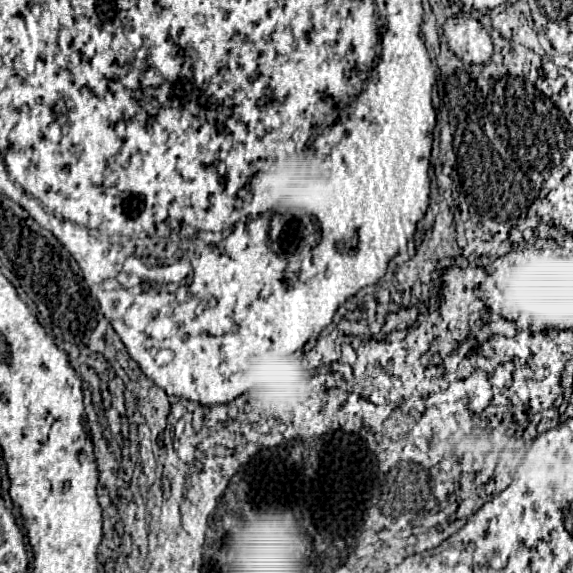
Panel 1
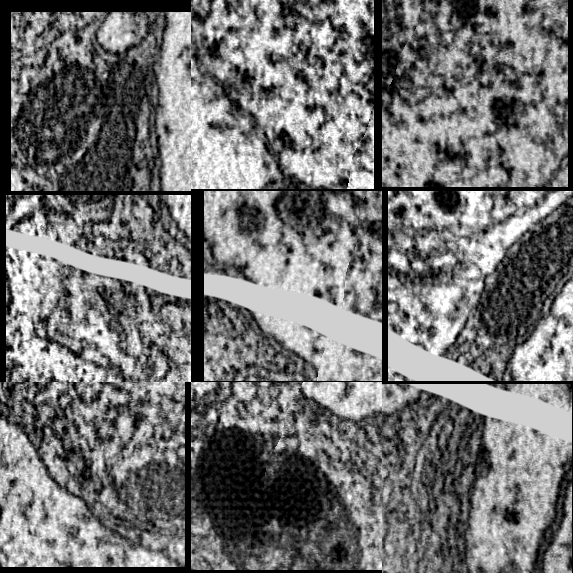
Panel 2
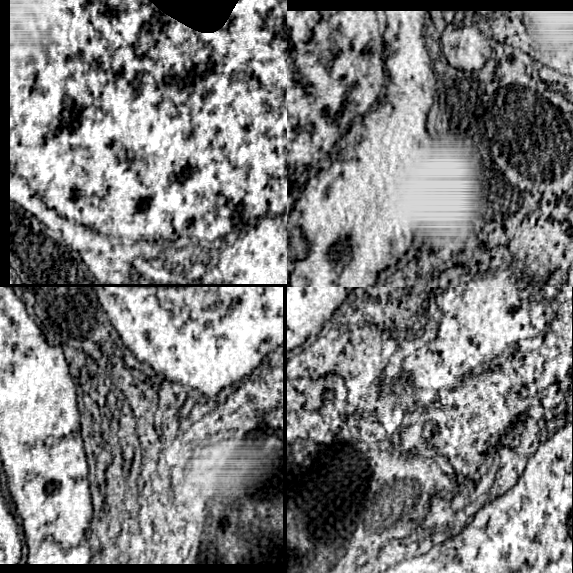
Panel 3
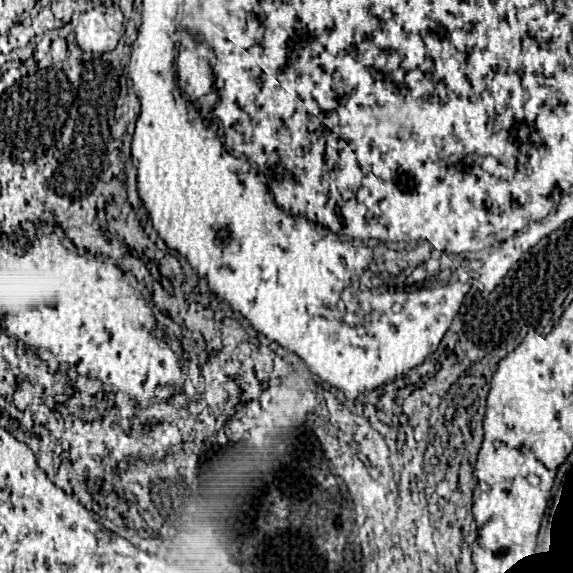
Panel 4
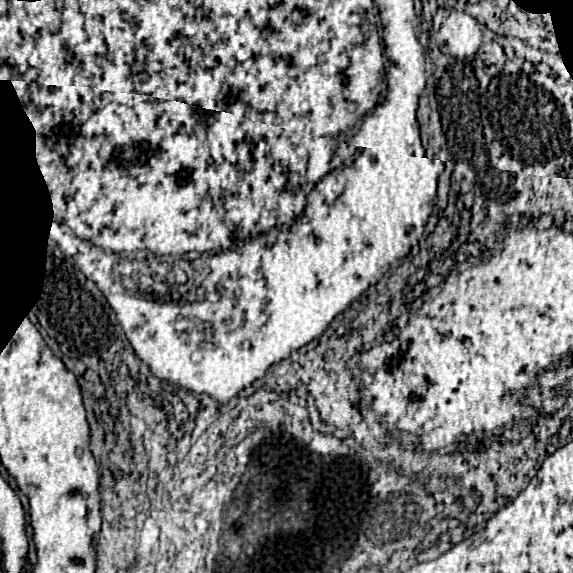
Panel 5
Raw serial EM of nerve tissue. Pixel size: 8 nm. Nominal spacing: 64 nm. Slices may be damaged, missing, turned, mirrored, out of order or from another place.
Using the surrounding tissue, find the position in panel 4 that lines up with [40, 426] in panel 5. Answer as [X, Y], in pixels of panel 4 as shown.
[534, 417]

